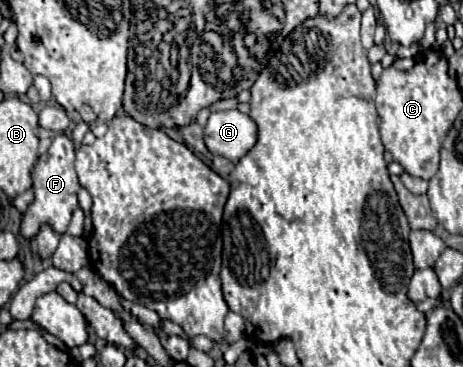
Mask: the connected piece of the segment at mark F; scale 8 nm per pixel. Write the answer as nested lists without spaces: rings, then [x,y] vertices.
[[[57,134],[53,138],[53,144],[49,146],[49,150],[39,156],[39,160],[35,162],[35,166],[31,170],[35,198],[29,204],[29,208],[21,214],[19,234],[23,238],[35,238],[39,234],[41,226],[45,226],[45,224],[49,224],[53,228],[53,232],[57,232],[57,234],[63,234],[67,230],[71,214],[79,206],[77,192],[81,188],[79,180],[77,180],[77,172],[73,168],[73,162],[75,162],[75,144],[73,144],[73,140],[67,134]]]

